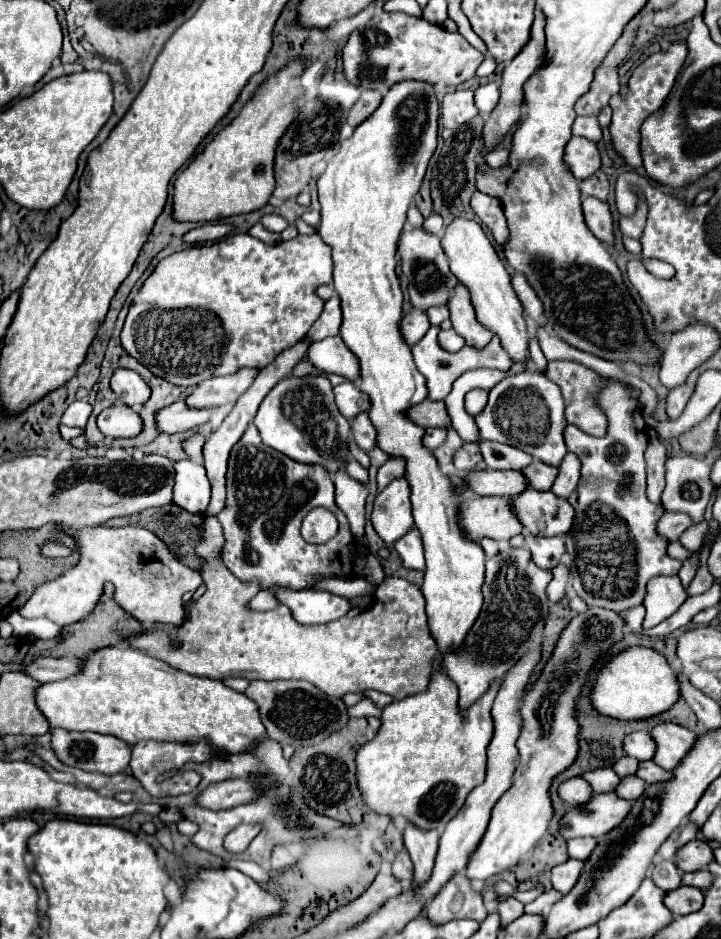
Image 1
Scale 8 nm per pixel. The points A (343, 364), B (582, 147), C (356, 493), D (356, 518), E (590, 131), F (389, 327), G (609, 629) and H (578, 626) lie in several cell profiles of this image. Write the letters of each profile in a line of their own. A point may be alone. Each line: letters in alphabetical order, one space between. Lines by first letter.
A
B
C D
E
F
G H

